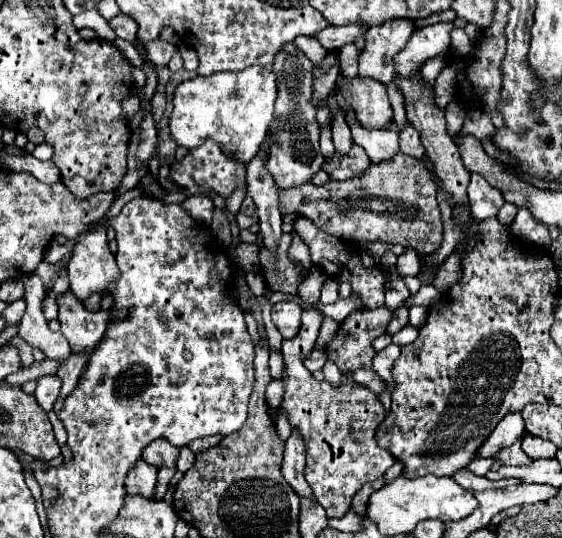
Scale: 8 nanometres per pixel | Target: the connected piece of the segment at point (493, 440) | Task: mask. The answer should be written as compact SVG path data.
M509 413L505 415L505 419L501 419L501 423L493 429L493 433L485 439L485 443L481 443L477 457L489 459L497 451L511 447L523 435L525 435L525 425L523 425L521 413Z

